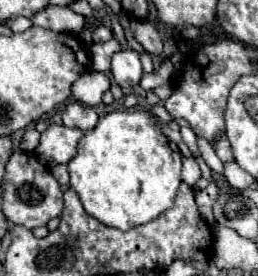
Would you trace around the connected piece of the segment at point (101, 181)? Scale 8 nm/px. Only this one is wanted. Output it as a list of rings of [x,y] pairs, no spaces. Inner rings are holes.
[[[108,112],[80,138],[78,152],[68,162],[70,186],[92,218],[118,230],[130,230],[158,218],[174,204],[180,162],[178,146],[162,134],[148,112]]]

